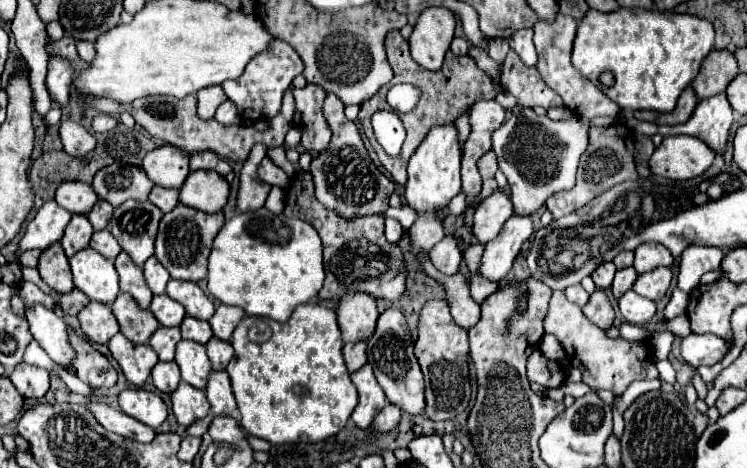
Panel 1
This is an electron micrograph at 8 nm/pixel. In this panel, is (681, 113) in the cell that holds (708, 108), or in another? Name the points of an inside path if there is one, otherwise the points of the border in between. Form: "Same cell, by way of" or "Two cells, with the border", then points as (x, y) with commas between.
Two cells, with the border (633, 112), (637, 119), (654, 123), (658, 126), (680, 125), (688, 121), (689, 117), (693, 115), (697, 108), (698, 100)

